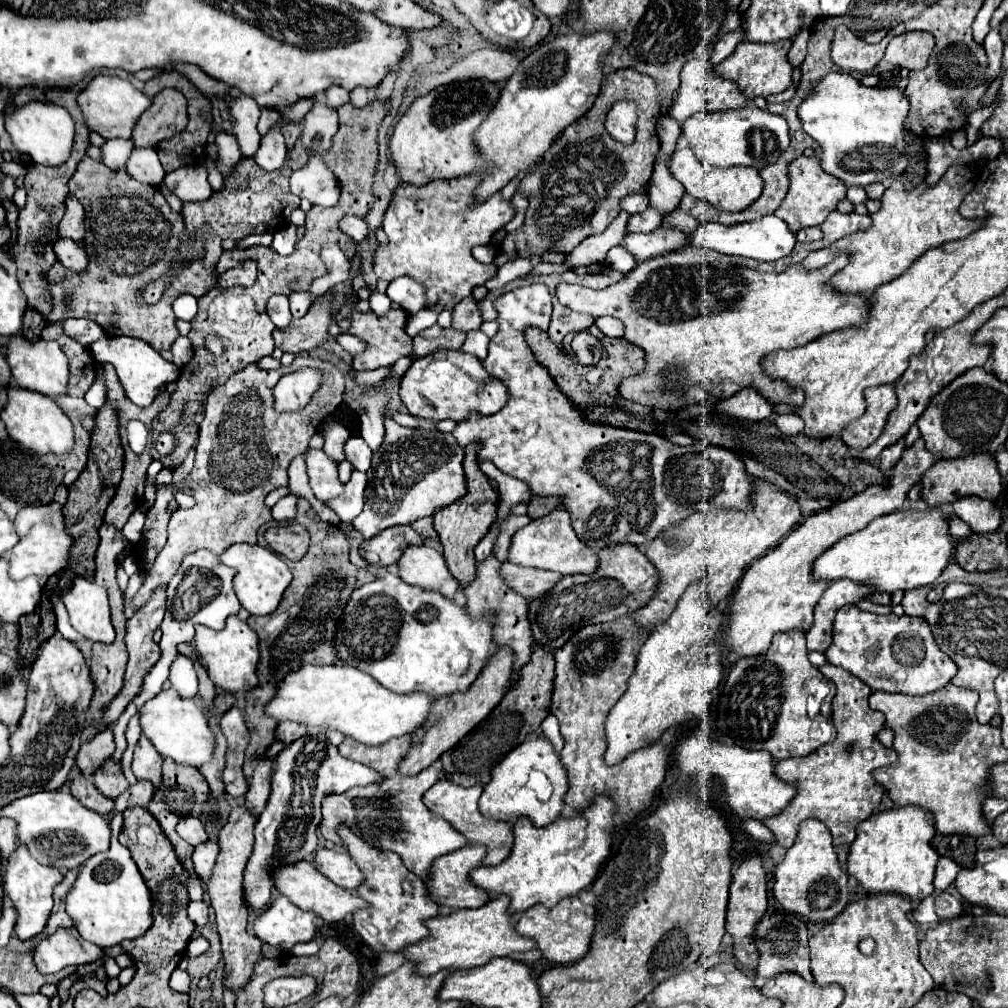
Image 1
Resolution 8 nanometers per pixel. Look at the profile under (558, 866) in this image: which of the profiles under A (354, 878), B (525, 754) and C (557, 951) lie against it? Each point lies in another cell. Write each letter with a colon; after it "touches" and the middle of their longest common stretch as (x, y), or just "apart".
A: apart
B: touches (532, 822)
C: touches (549, 907)

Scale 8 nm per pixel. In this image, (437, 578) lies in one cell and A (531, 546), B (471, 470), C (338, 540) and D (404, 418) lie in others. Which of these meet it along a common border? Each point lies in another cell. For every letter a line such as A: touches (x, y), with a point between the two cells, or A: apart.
A: apart
B: touches (452, 575)
C: apart
D: apart

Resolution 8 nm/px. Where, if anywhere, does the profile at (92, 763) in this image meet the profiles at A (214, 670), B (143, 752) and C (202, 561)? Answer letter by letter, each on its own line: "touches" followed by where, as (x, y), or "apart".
A: apart
B: apart
C: touches (114, 742)

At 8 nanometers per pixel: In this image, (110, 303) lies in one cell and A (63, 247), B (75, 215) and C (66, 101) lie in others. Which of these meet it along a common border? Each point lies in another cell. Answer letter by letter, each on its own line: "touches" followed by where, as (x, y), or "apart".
A: touches (75, 271)
B: touches (84, 213)
C: touches (47, 287)

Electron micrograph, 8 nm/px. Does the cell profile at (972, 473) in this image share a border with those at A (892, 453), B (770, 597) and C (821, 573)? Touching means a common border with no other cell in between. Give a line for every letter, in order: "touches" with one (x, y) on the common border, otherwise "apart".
A: apart
B: touches (927, 470)
C: touches (937, 507)

